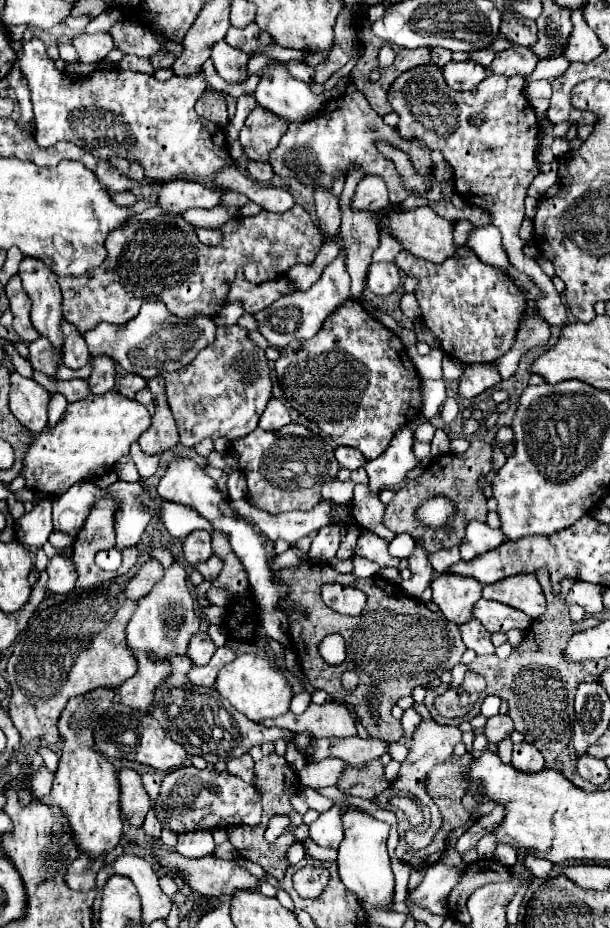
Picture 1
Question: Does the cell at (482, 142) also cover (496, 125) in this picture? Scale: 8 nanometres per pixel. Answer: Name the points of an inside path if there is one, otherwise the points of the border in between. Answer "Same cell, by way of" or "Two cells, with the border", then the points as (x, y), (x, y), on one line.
Same cell, by way of (493, 135)

